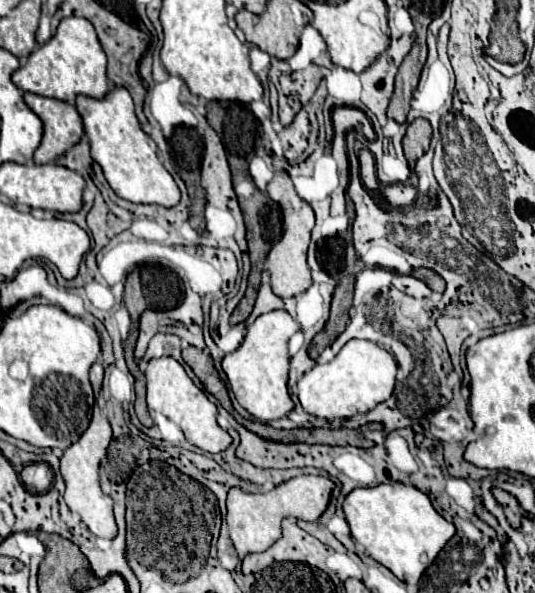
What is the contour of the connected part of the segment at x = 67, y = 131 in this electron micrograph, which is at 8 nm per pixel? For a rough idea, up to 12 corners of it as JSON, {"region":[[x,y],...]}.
{"region":[[30,92],[24,102],[44,124],[36,164],[58,158],[84,136],[72,104]]}

